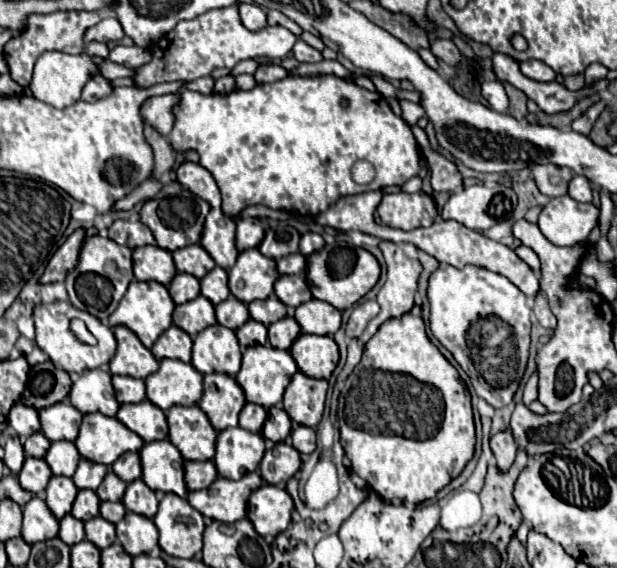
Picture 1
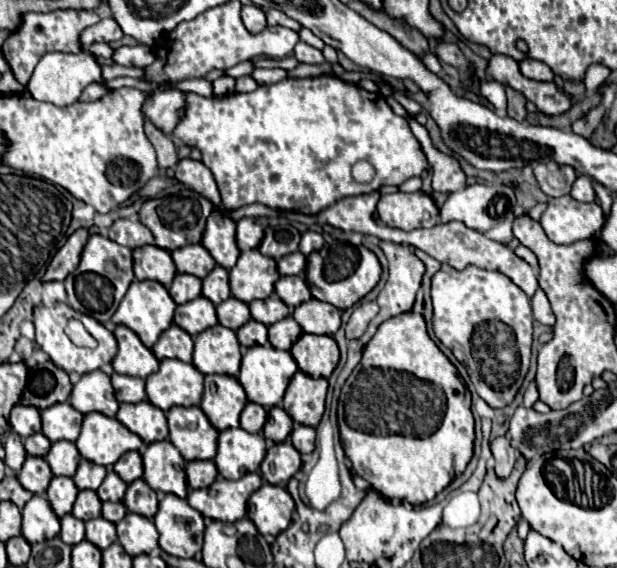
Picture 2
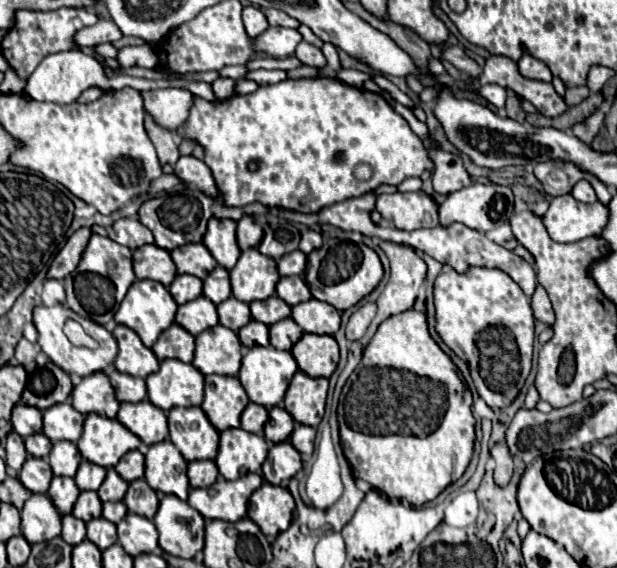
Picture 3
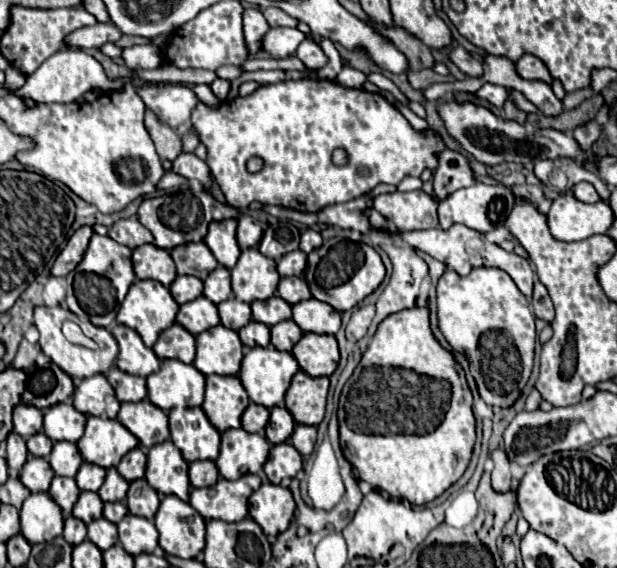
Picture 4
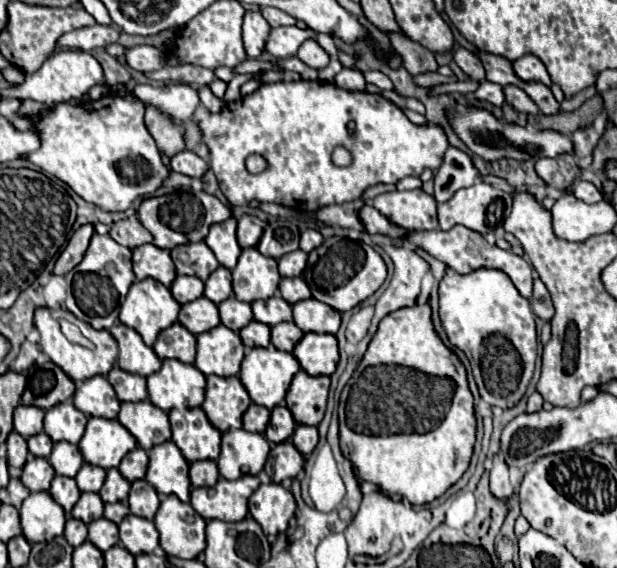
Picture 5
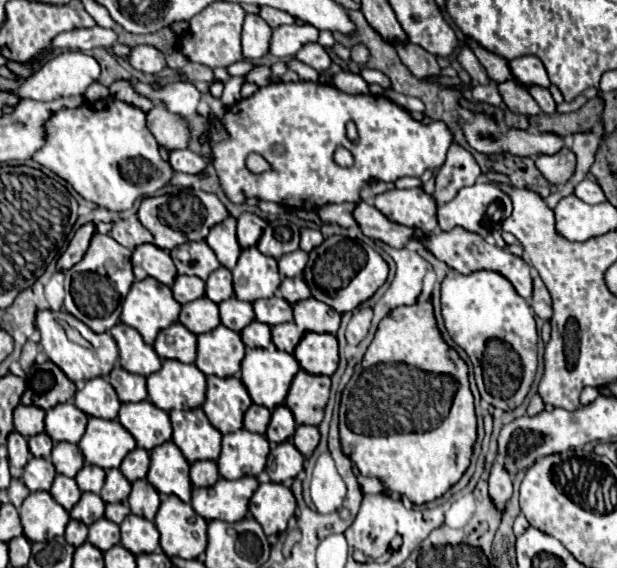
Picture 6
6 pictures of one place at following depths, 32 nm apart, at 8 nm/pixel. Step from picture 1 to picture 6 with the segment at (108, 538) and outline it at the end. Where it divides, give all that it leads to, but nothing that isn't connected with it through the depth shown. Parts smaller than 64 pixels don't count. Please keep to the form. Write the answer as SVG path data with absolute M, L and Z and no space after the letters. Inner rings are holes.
M100 518L98 522L94 522L88 530L90 530L88 532L88 542L94 544L102 552L120 544L120 526L106 520L106 518Z

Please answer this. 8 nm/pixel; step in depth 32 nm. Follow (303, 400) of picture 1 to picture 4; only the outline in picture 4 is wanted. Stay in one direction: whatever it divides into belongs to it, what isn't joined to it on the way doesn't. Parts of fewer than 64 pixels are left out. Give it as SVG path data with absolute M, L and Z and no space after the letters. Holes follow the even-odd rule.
M298 370L286 392L286 408L298 424L318 426L324 418L328 378L312 378L304 370Z

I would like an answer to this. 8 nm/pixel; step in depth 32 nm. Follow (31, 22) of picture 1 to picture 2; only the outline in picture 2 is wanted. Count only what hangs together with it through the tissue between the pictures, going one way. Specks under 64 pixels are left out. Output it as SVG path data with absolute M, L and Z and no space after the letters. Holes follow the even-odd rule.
M54 10L54 12L26 12L20 16L20 28L8 36L8 40L2 46L2 54L6 62L10 64L14 76L22 82L28 84L32 70L36 68L40 56L44 52L80 52L82 46L78 42L78 34L96 24L100 16L94 10Z

